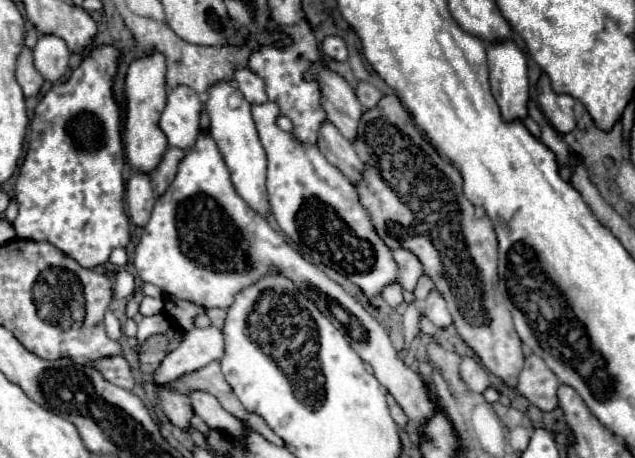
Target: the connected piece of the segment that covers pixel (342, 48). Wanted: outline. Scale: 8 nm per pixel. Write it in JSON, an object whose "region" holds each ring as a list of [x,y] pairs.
{"region":[[[326,37],[326,39],[322,41],[322,51],[324,51],[328,57],[336,59],[336,61],[346,61],[346,59],[348,59],[346,45],[344,45],[344,41],[342,41],[340,37]]]}

